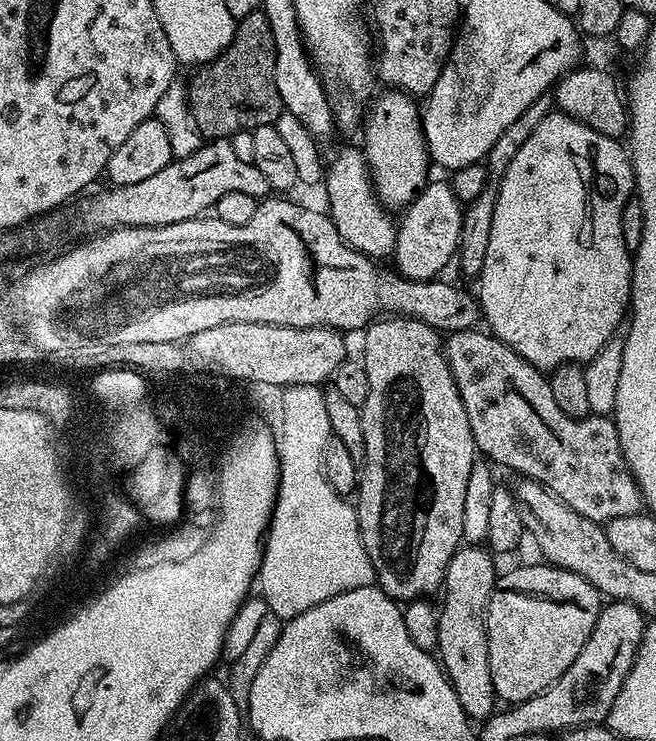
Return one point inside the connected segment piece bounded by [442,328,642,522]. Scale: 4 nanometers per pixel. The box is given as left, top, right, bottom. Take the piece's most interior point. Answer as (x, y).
(515, 419)

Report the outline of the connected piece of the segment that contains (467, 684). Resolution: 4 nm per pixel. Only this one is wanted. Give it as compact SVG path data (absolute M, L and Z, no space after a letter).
M461 546L457 548L456 552L450 558L448 569L444 571L444 582L442 585L442 597L444 596L444 601L439 601L438 604L438 615L440 617L440 621L438 622L438 659L443 667L445 676L448 677L448 681L452 683L453 690L458 694L461 713L463 713L467 719L469 716L470 719L476 720L475 722L483 722L487 720L498 704L498 697L494 690L494 682L490 678L490 660L488 658L488 643L486 642L486 626L484 625L484 615L486 614L486 606L488 605L488 595L490 595L492 589L495 588L498 579L496 564L492 559L494 559L493 553L484 546Z

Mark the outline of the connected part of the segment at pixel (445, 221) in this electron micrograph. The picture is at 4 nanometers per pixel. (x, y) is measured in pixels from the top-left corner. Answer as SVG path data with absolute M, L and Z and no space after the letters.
M433 179L403 209L396 225L395 271L406 280L434 280L448 263L453 263L460 246L464 208L451 183Z

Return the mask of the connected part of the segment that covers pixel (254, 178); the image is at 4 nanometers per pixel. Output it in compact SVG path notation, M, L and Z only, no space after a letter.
M221 138L201 143L194 154L173 158L158 174L134 186L108 186L105 192L93 191L79 201L80 224L88 234L99 234L114 228L161 228L174 222L186 222L215 209L222 194L241 192L257 198L269 195L270 189L262 170L256 164L241 162L234 154L231 139Z

